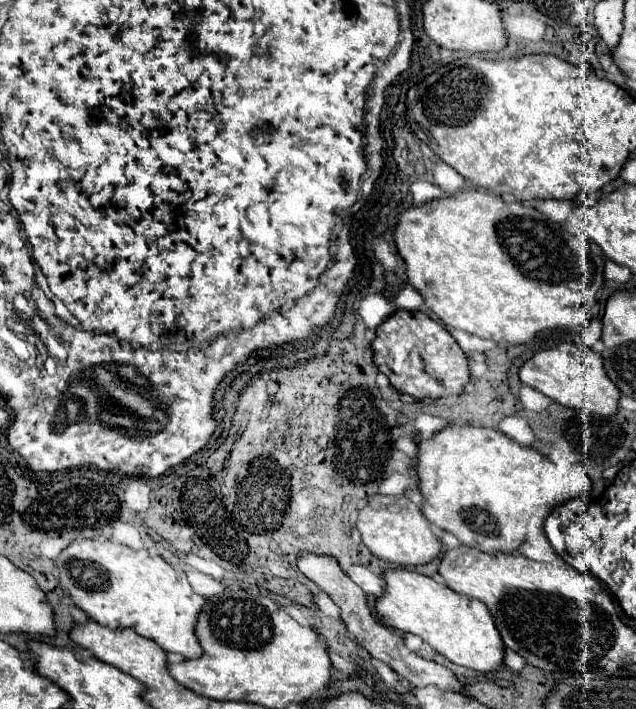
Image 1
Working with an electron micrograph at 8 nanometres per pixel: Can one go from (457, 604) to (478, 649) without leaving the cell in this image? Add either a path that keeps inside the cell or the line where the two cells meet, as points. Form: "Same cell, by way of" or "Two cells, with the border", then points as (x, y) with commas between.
Same cell, by way of (466, 624)

